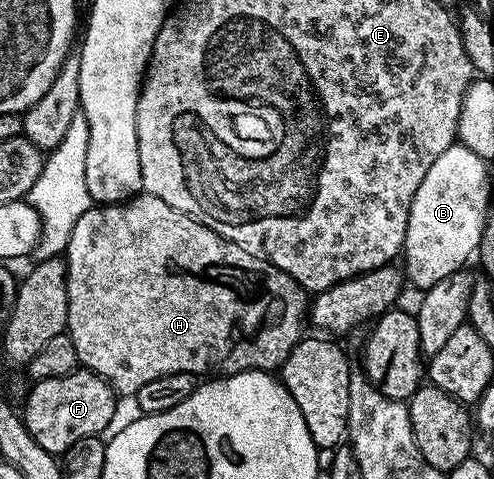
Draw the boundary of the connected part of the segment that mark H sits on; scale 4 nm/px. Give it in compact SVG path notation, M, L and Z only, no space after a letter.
M143 191L137 193L134 197L128 198L127 201L120 202L119 205L100 205L99 207L93 207L85 211L78 219L78 223L74 223L74 231L70 231L68 248L64 250L62 260L64 266L66 266L66 295L68 296L68 327L66 332L68 332L70 339L74 343L74 351L78 351L80 365L87 369L89 373L96 373L97 376L101 377L101 379L112 388L113 393L119 395L121 398L131 398L145 383L150 383L154 379L162 379L162 375L174 375L175 373L203 375L203 373L208 373L204 375L211 375L213 378L218 378L229 377L235 373L248 373L251 369L259 369L261 371L279 370L280 366L284 364L285 359L290 355L292 348L302 340L302 334L305 332L305 330L303 331L304 321L306 325L306 318L310 313L309 294L286 271L282 271L276 265L270 264L265 257L260 256L260 254L251 253L249 249L243 249L238 243L234 243L230 239L226 239L222 235L210 231L210 227L206 227L202 223L190 219L190 215L186 215L182 211L170 207L170 203L162 203L162 199L158 199L154 195Z

